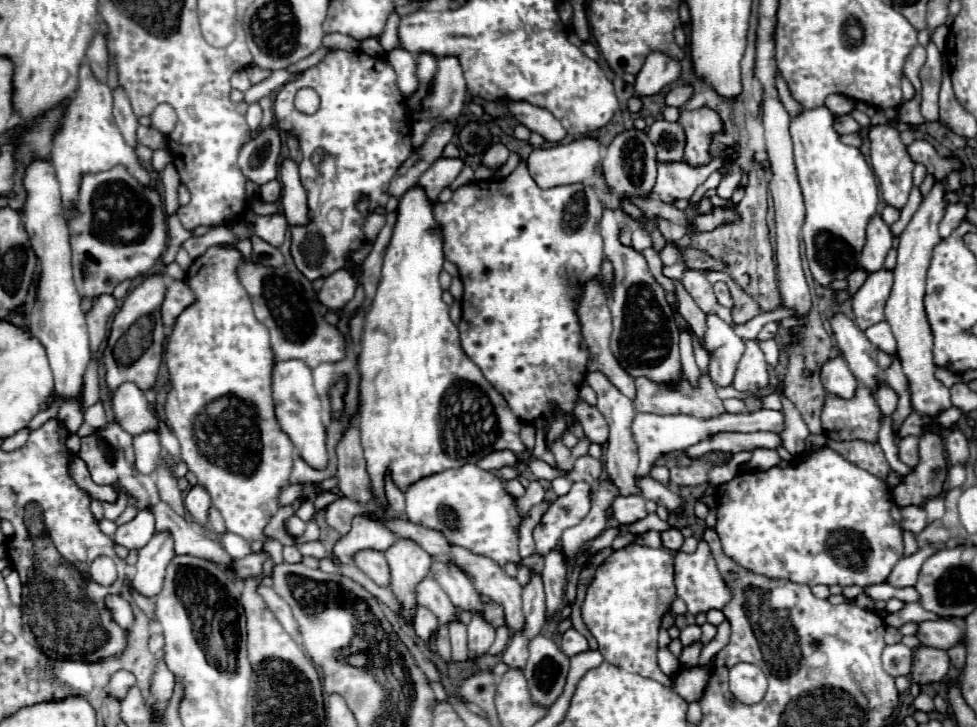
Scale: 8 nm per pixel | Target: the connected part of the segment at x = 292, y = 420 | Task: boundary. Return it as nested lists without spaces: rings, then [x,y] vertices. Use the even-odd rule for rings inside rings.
[[[282,360],[274,364],[272,374],[272,390],[274,390],[274,404],[276,404],[276,416],[282,426],[282,430],[290,436],[294,446],[298,448],[300,456],[314,468],[324,468],[328,462],[326,456],[326,428],[322,424],[322,406],[320,398],[314,392],[312,386],[312,374],[302,360]]]

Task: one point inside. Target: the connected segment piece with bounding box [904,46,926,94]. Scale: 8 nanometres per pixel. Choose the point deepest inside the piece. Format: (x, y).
(916, 60)

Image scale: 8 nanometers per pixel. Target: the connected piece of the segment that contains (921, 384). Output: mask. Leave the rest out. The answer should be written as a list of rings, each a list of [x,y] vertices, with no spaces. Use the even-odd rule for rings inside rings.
[[[914,140],[908,146],[908,152],[912,156],[914,162],[920,162],[926,166],[926,170],[930,174],[936,176],[936,184],[930,190],[930,194],[922,200],[920,208],[916,210],[916,214],[912,216],[910,224],[904,228],[904,232],[900,234],[900,244],[898,244],[898,262],[894,268],[894,288],[890,292],[890,298],[886,302],[886,322],[892,328],[892,334],[898,342],[898,350],[900,350],[900,362],[902,362],[902,370],[908,378],[908,390],[910,390],[910,402],[912,402],[912,410],[920,416],[932,418],[936,420],[944,410],[948,410],[952,406],[950,402],[950,390],[934,376],[936,372],[936,364],[934,364],[934,334],[924,310],[924,288],[926,288],[926,272],[930,266],[930,256],[934,246],[940,242],[938,236],[938,222],[944,216],[944,208],[946,208],[946,188],[942,184],[942,180],[946,178],[946,174],[950,170],[960,168],[960,162],[954,158],[940,158],[934,150],[934,146],[928,140]]]

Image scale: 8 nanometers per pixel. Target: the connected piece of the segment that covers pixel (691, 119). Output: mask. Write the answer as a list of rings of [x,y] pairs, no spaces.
[[[700,108],[694,112],[682,110],[678,124],[684,128],[686,134],[684,158],[690,160],[690,164],[706,164],[706,160],[710,160],[710,138],[722,128],[718,114],[710,108]]]

